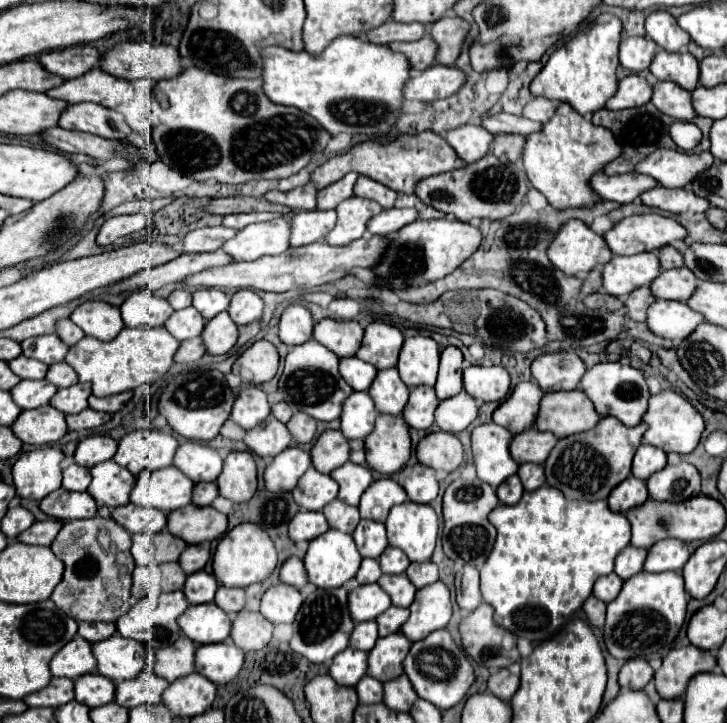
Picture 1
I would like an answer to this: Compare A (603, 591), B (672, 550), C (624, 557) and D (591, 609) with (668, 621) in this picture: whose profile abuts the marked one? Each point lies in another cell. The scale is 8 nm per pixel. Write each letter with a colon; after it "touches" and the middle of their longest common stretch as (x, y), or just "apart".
A: touches (617, 594)
B: touches (661, 571)
C: touches (632, 575)
D: touches (605, 616)

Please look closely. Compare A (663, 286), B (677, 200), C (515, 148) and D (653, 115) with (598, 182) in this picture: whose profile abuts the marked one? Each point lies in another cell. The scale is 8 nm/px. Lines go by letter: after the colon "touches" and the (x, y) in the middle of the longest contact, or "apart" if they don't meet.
A: apart
B: touches (649, 189)
C: apart
D: touches (617, 174)

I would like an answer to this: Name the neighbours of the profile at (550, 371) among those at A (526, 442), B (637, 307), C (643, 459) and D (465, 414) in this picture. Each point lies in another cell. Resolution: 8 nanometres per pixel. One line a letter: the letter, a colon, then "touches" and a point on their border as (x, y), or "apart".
A: apart
B: apart
C: apart
D: apart

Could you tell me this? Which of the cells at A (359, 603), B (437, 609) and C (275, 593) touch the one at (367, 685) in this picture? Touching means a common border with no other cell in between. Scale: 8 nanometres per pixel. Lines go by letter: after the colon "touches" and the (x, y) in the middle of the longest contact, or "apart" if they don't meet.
A: apart
B: apart
C: apart

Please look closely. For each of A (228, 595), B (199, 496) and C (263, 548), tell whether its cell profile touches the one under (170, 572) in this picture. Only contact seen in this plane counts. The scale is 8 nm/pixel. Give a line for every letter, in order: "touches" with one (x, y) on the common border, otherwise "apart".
A: apart
B: apart
C: apart

